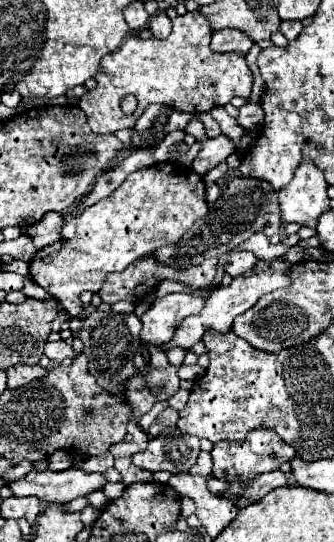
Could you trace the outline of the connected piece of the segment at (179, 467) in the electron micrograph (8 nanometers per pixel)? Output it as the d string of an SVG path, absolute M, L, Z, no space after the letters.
M177 427L165 429L159 437L153 437L145 451L133 455L133 465L155 471L183 473L189 471L199 455L199 439L181 433Z

